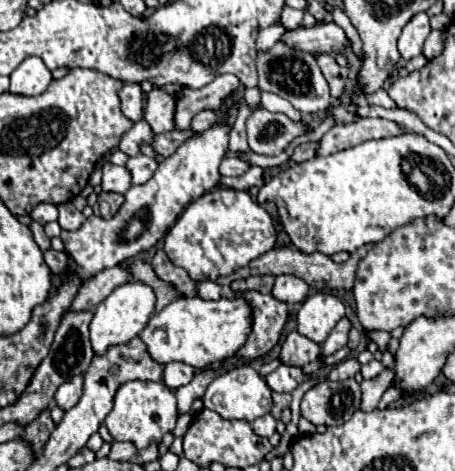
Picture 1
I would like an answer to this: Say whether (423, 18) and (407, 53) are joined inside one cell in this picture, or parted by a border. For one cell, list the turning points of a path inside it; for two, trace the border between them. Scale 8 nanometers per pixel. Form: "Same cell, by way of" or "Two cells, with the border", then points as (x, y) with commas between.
Same cell, by way of (414, 27), (414, 42)

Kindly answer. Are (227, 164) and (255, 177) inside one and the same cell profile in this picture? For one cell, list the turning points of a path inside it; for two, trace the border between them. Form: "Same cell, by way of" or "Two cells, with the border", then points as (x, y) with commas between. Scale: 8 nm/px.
Two cells, with the border (222, 176), (240, 177), (241, 175), (244, 175), (252, 166)

